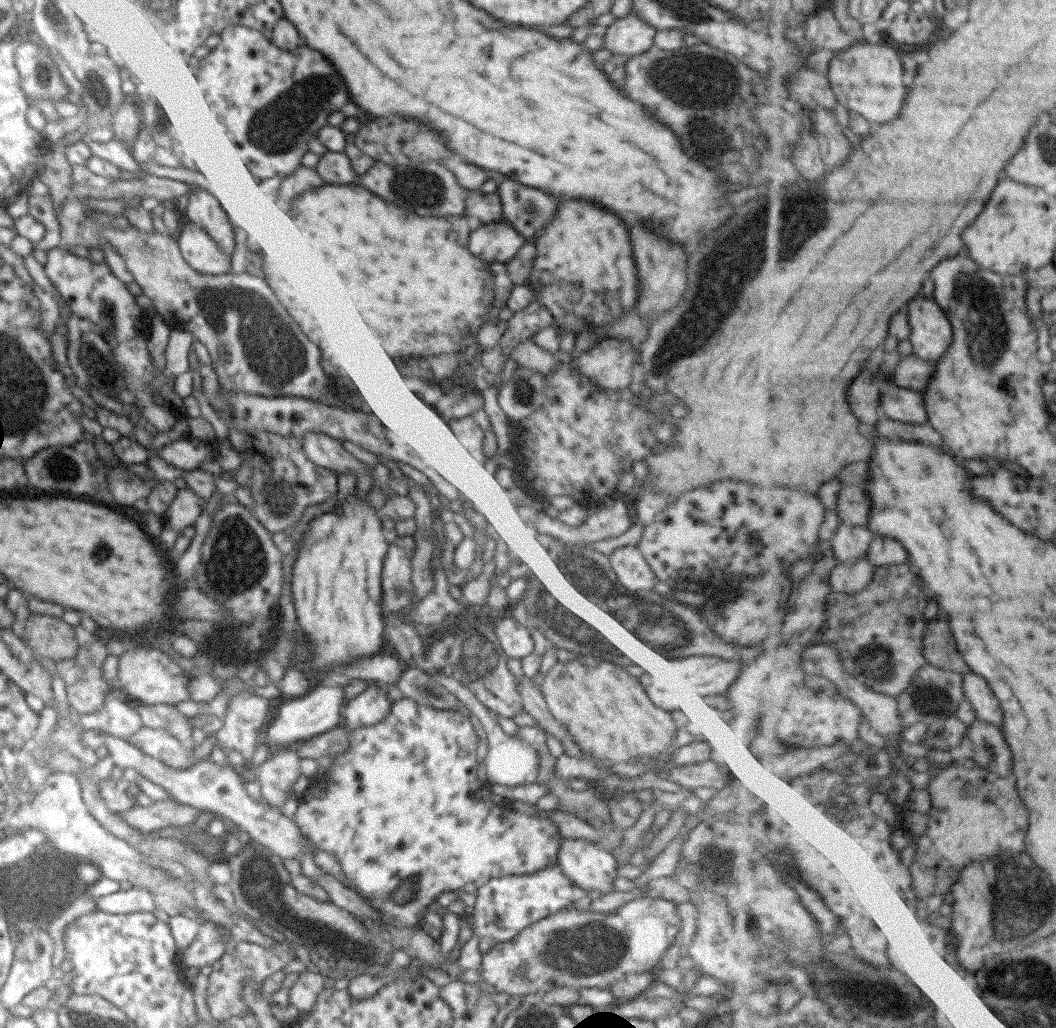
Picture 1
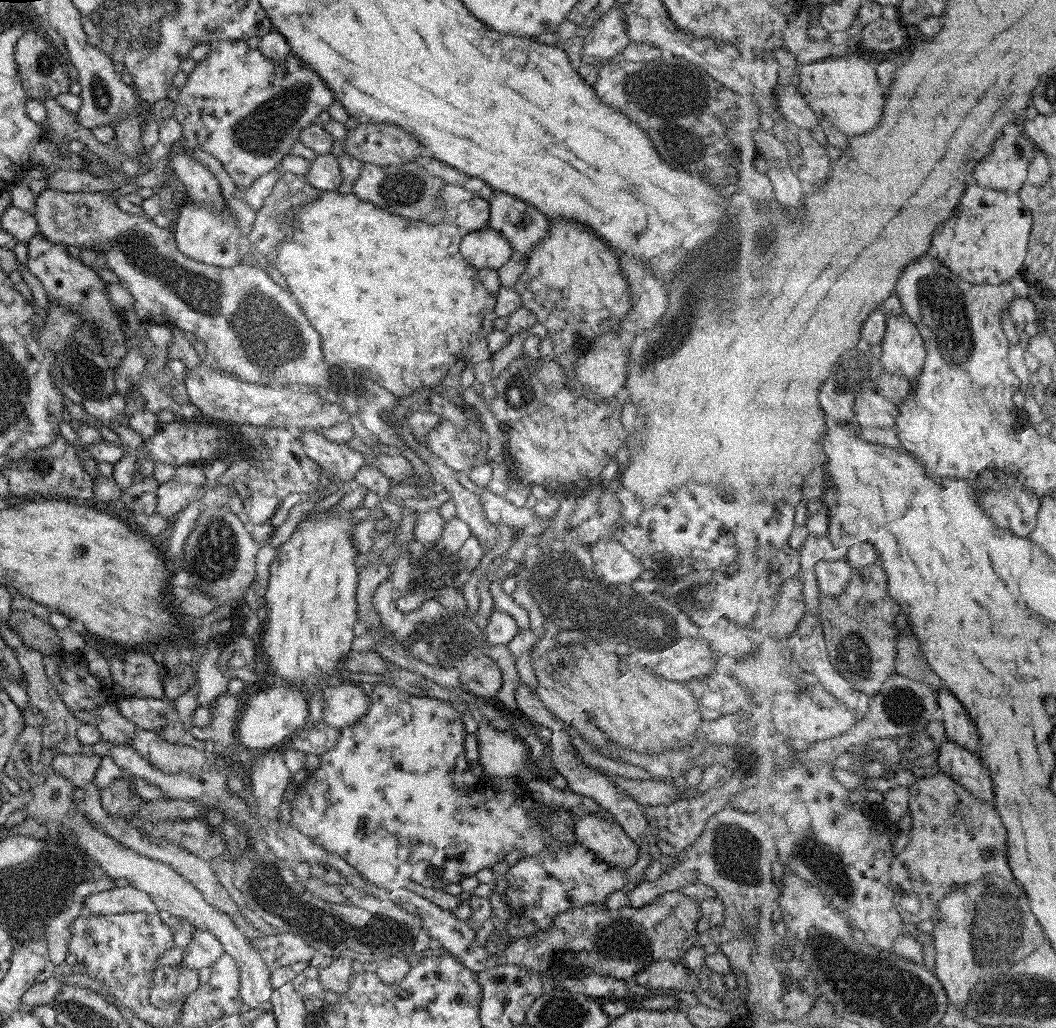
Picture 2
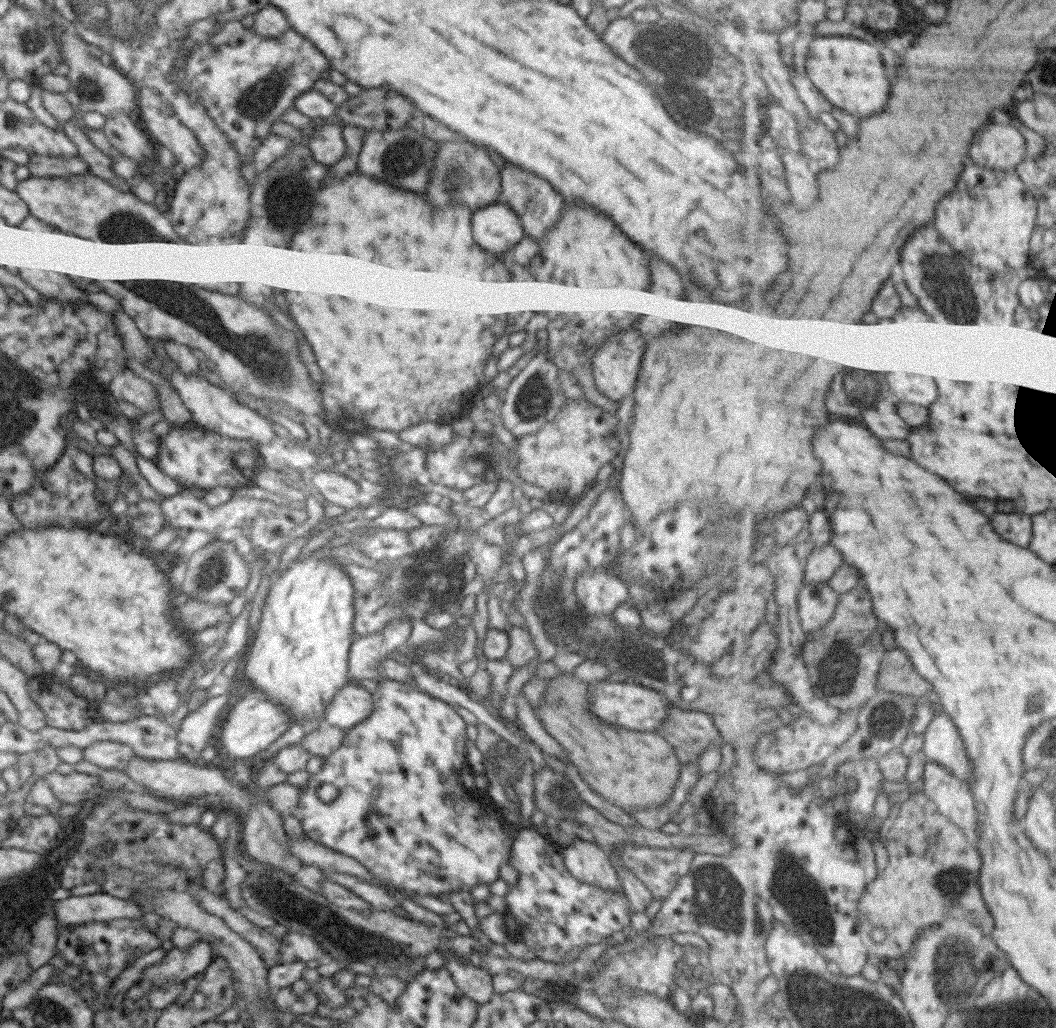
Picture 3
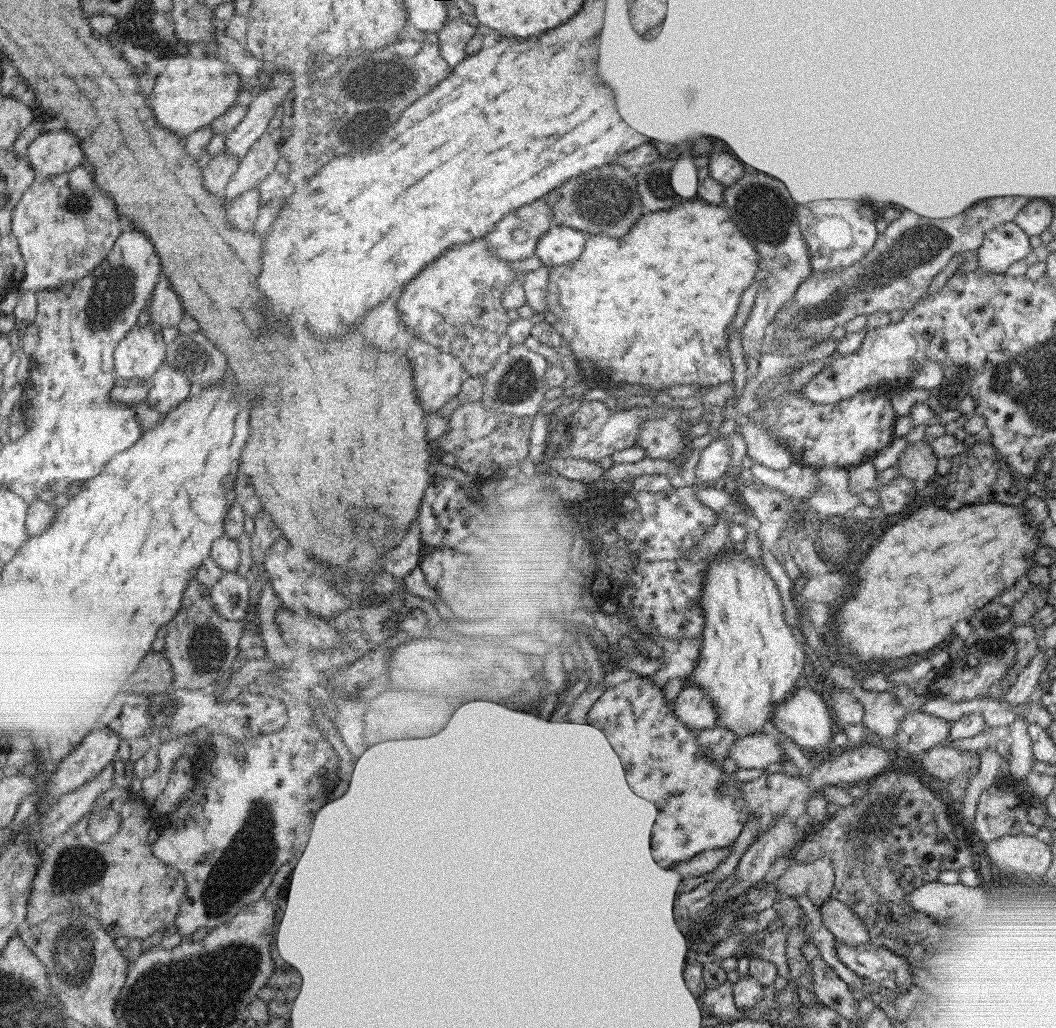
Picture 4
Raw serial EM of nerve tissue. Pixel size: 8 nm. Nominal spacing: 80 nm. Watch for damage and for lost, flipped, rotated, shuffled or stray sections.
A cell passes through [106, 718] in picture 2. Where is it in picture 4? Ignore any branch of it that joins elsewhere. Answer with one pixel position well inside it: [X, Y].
[918, 732]

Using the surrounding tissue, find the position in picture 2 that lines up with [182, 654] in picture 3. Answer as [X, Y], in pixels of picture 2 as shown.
[190, 634]

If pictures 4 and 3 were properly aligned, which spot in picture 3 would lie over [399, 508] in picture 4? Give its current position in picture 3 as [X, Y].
[644, 525]

